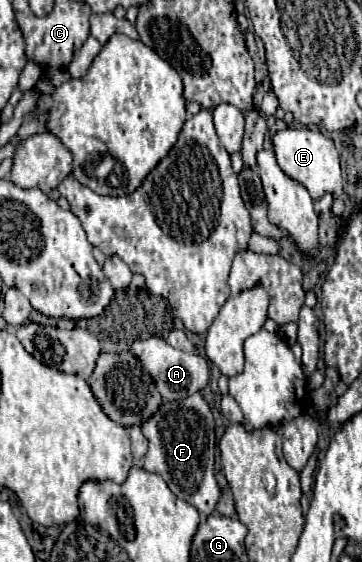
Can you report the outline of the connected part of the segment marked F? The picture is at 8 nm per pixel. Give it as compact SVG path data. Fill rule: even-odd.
M196 393L180 401L164 401L158 411L142 423L142 433L150 443L142 467L158 473L178 499L184 499L200 513L210 515L220 499L220 487L214 479L214 417L202 395Z

